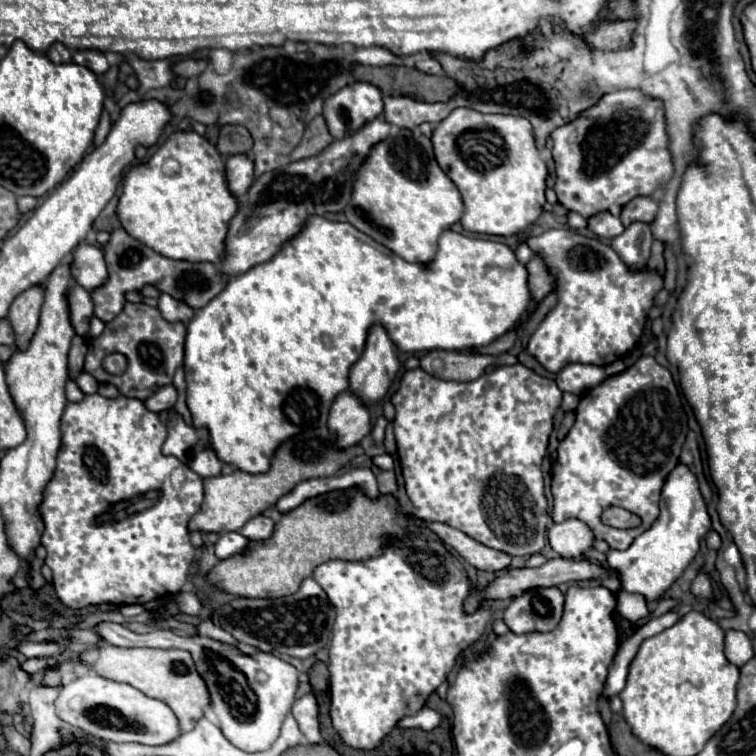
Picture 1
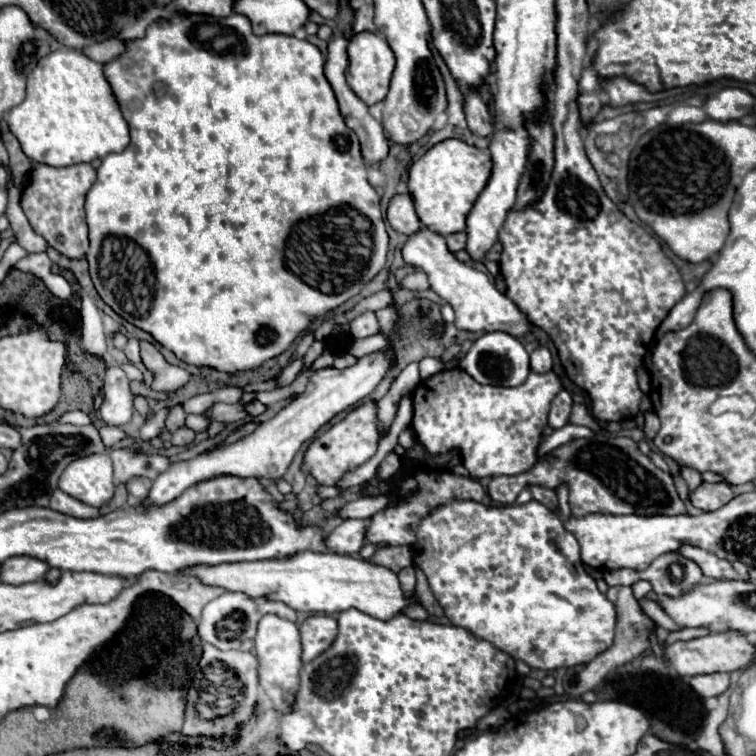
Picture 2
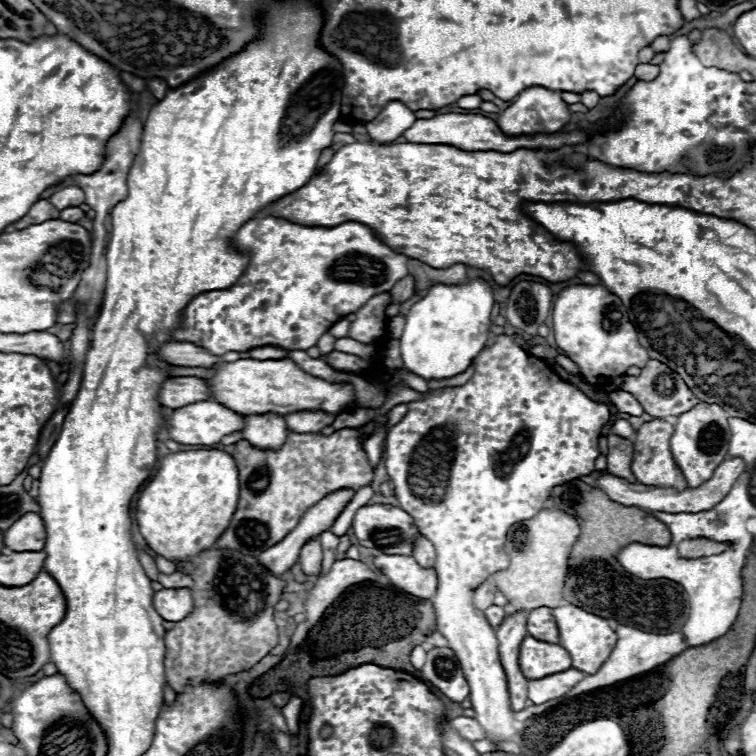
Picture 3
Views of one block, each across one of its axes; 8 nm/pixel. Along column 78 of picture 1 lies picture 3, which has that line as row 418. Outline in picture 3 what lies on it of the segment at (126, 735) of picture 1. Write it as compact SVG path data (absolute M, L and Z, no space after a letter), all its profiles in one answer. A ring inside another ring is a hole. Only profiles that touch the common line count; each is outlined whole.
M700 402L694 408L690 408L688 412L678 416L674 434L670 438L670 448L672 448L672 456L676 464L680 466L688 482L688 488L700 486L700 482L706 482L714 474L716 466L726 458L730 438L732 438L732 432L728 424L728 414L718 404Z

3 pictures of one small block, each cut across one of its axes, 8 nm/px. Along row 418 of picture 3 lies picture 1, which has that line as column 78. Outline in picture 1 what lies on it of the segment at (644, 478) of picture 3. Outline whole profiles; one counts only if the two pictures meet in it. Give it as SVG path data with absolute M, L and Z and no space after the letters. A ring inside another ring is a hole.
M104 644L96 648L96 660L86 662L84 656L78 656L82 664L96 670L100 676L130 684L144 692L150 698L156 698L170 706L170 710L178 718L178 726L182 732L194 728L196 720L204 714L204 708L210 704L210 696L206 692L206 684L194 670L194 662L186 650L160 650L160 648L118 648Z

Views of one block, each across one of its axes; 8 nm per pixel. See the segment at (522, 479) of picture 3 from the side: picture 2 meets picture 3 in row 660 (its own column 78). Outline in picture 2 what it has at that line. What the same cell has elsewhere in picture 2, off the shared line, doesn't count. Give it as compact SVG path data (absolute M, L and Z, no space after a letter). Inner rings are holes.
M92 454L74 460L60 476L58 488L88 506L100 508L114 494L112 462L108 454Z

